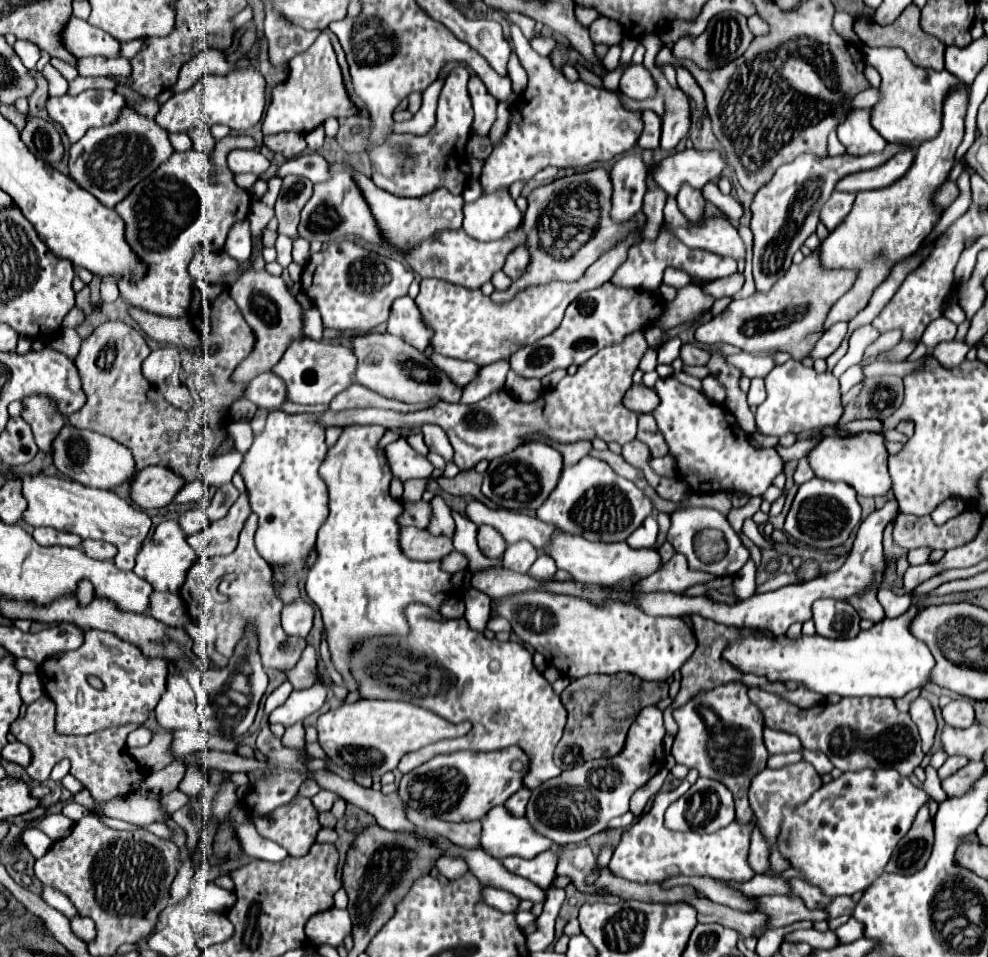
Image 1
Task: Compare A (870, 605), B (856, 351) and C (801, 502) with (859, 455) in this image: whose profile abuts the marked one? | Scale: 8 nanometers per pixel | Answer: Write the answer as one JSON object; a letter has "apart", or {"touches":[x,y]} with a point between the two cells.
{"A":"apart","B":"apart","C":{"touches":[838,481]}}

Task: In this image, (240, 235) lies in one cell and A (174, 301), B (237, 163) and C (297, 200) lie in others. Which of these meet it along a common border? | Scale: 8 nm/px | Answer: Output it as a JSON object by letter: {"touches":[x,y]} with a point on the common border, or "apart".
{"A":{"touches":[234,225]},"B":"apart","C":"apart"}

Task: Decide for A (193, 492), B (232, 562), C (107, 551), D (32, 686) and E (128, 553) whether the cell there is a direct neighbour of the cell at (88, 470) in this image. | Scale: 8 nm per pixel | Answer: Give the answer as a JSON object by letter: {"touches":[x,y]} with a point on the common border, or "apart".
{"A":"apart","B":"apart","C":"apart","D":"apart","E":{"touches":[87,486]}}

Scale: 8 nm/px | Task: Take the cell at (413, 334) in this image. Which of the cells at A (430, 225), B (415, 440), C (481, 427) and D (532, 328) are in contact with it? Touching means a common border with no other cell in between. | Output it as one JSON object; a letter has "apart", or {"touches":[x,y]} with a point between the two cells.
{"A":"apart","B":"apart","C":"apart","D":{"touches":[423,321]}}

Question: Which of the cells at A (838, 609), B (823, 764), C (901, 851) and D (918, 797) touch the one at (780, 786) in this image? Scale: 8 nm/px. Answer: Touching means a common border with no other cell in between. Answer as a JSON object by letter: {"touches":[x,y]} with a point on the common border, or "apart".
{"A":"apart","B":{"touches":[812,766]},"C":"apart","D":{"touches":[791,805]}}

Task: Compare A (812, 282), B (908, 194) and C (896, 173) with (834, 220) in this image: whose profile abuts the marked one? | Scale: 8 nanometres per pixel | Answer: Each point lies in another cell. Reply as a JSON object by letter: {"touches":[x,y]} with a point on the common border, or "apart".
{"A":"apart","B":{"touches":[847,215]},"C":{"touches":[845,191]}}

